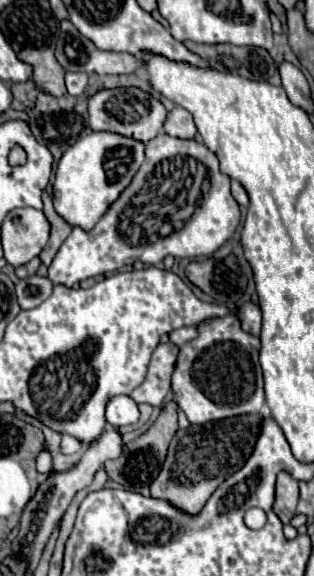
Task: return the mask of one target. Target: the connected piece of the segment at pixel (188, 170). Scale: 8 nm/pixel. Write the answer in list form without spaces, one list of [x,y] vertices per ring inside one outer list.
[[[165,133],[157,135],[147,143],[145,149],[145,161],[139,167],[137,175],[133,177],[131,185],[121,193],[121,197],[109,207],[109,211],[101,217],[101,221],[93,227],[93,231],[85,233],[79,227],[73,229],[73,233],[63,241],[59,247],[53,263],[49,265],[49,279],[53,285],[65,285],[73,287],[75,283],[103,275],[113,273],[125,263],[135,263],[137,259],[145,265],[155,265],[163,261],[167,255],[173,257],[209,257],[213,255],[237,229],[239,225],[239,205],[231,197],[229,191],[229,177],[219,171],[217,157],[195,139],[177,139],[169,137]]]

